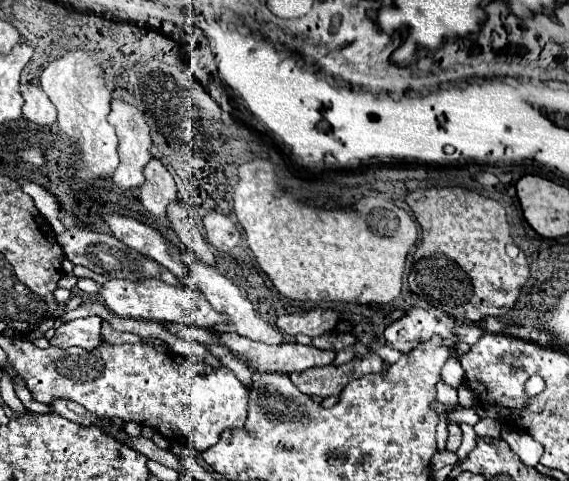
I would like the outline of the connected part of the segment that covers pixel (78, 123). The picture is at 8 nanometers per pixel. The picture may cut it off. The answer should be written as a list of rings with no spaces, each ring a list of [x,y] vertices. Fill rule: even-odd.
[[[82,49],[68,51],[60,59],[48,63],[40,73],[40,83],[48,99],[58,109],[58,129],[78,145],[80,165],[76,177],[86,183],[94,177],[112,177],[118,167],[118,139],[114,127],[106,121],[110,113],[110,91],[96,59]]]

